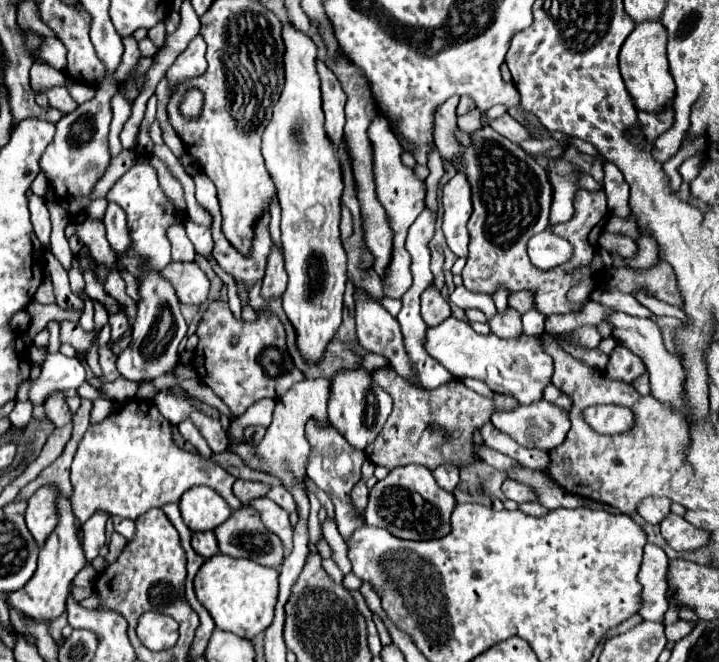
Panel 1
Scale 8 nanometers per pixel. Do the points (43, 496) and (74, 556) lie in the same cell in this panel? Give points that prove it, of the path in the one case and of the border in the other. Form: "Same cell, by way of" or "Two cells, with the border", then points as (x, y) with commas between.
Two cells, with the border (39, 547), (44, 545), (47, 537), (56, 527), (58, 515), (55, 507), (55, 497), (59, 493)

